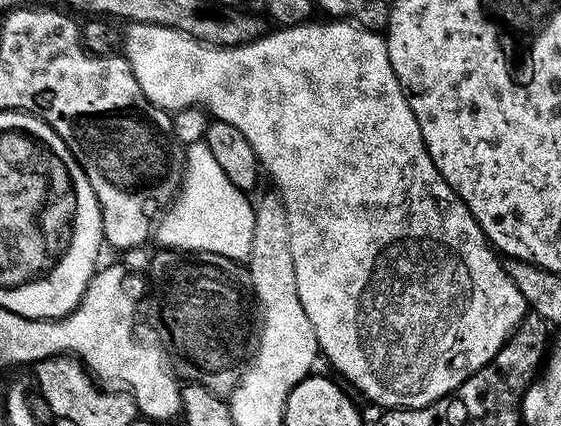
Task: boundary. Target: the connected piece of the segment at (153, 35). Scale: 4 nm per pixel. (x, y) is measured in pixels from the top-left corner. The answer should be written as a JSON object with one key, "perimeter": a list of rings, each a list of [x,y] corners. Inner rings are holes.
{"perimeter":[[[324,19],[324,22],[316,20],[309,20],[303,25],[276,27],[271,31],[265,32],[264,36],[259,37],[256,41],[251,41],[245,45],[235,45],[229,49],[224,49],[221,45],[207,45],[177,29],[147,25],[146,23],[134,21],[125,28],[128,30],[123,30],[122,56],[128,62],[130,71],[134,71],[134,79],[138,79],[138,87],[142,87],[142,95],[146,95],[146,99],[150,103],[157,105],[159,109],[175,111],[193,107],[206,107],[207,112],[215,120],[225,121],[234,127],[238,127],[238,131],[242,131],[242,135],[246,135],[246,139],[250,139],[250,147],[254,147],[254,155],[260,161],[261,170],[267,176],[268,173],[272,176],[273,183],[277,185],[273,186],[278,190],[282,203],[286,207],[286,219],[290,219],[290,251],[294,255],[294,279],[298,279],[298,299],[302,299],[302,307],[314,327],[314,335],[320,344],[323,360],[328,360],[358,392],[365,393],[370,400],[384,405],[380,407],[387,407],[388,409],[421,409],[438,399],[442,399],[448,393],[452,393],[470,375],[474,375],[479,369],[486,367],[486,363],[490,363],[490,359],[494,359],[494,355],[498,355],[498,351],[508,342],[508,338],[519,329],[520,323],[524,319],[526,306],[522,299],[522,291],[518,291],[518,287],[514,287],[505,262],[498,256],[497,250],[492,248],[488,238],[481,231],[480,225],[474,219],[474,215],[466,207],[464,200],[449,187],[446,179],[442,179],[438,167],[434,167],[434,159],[430,159],[430,151],[426,151],[426,143],[422,139],[422,131],[418,127],[418,119],[414,119],[414,111],[410,111],[410,103],[398,83],[398,75],[394,75],[394,67],[390,67],[387,40],[377,30],[365,29],[364,26],[357,25],[351,19]]]}

